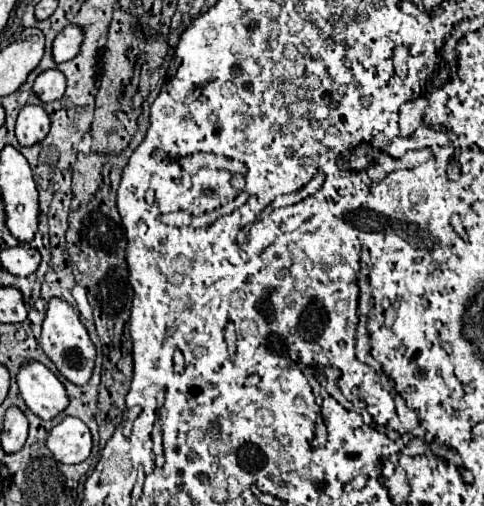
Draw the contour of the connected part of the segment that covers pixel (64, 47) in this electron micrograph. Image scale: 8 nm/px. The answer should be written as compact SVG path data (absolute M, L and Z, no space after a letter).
M65 26L53 42L53 60L67 62L81 50L81 26Z

